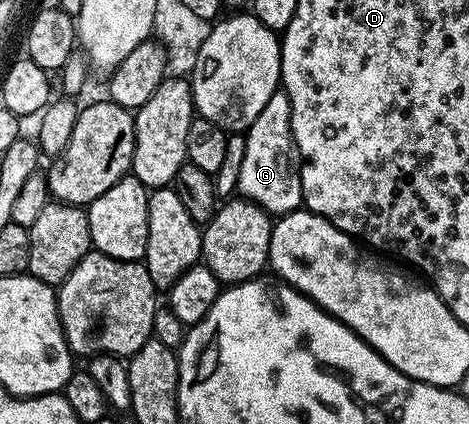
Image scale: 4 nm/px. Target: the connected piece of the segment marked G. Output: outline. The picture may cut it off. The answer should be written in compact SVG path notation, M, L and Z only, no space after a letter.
M277 92L269 96L261 116L245 132L245 160L241 160L241 176L238 193L244 199L255 202L271 216L291 214L303 206L303 189L299 171L291 166L291 154L296 153L295 137L291 134L291 105L289 96Z

